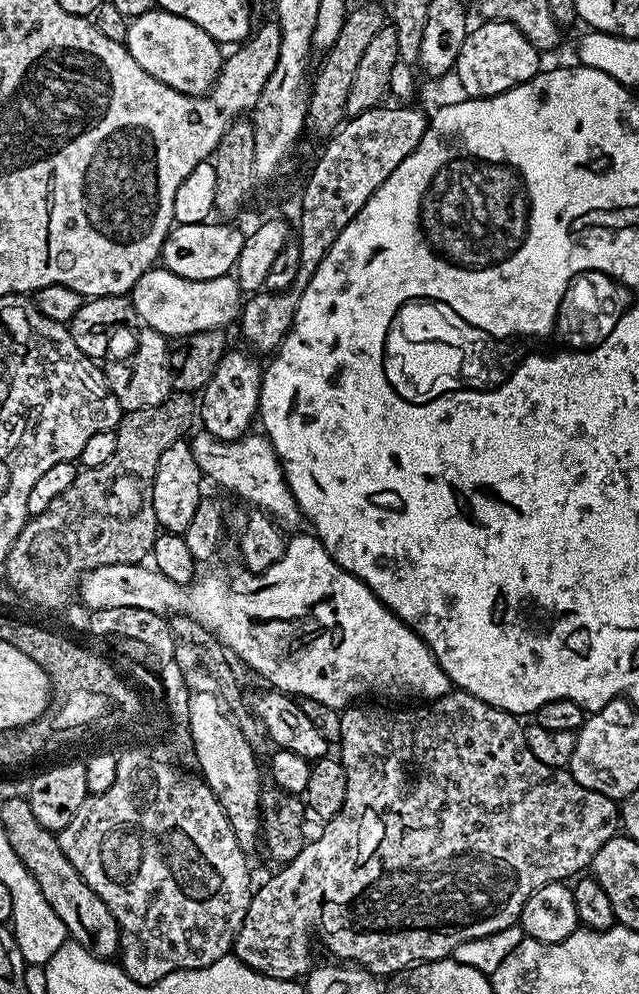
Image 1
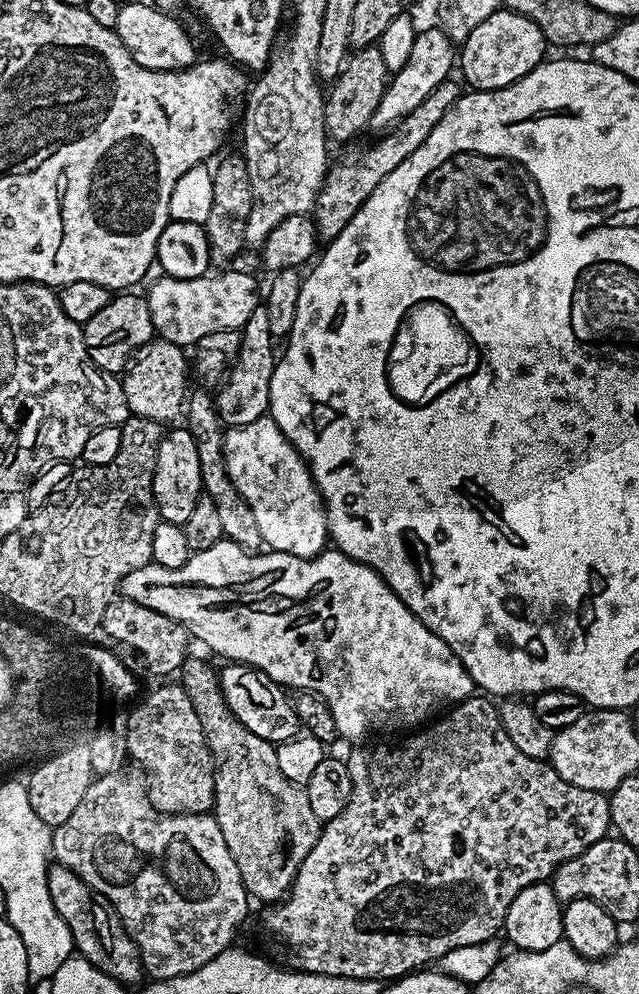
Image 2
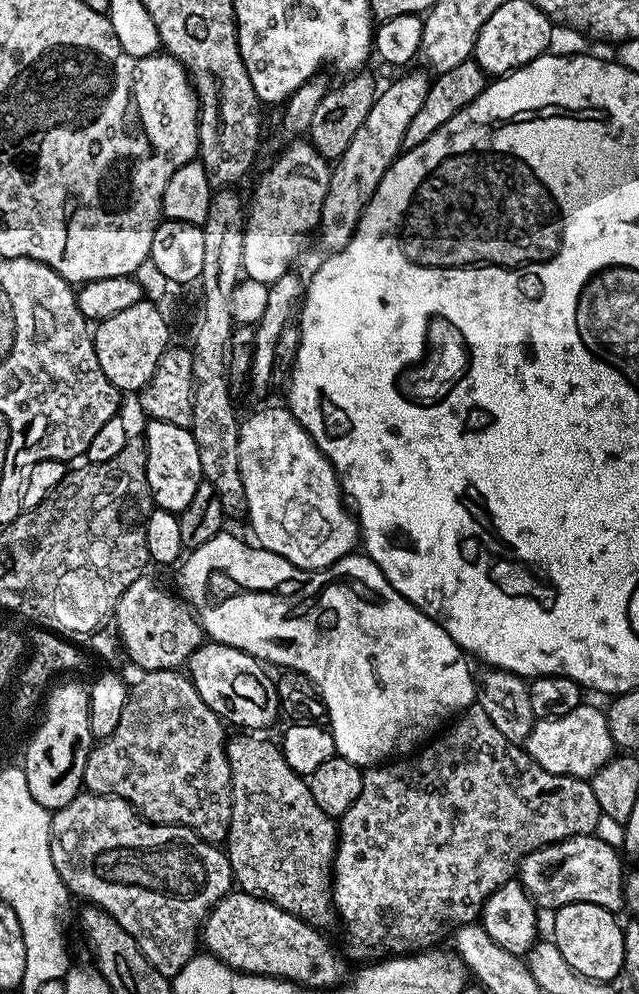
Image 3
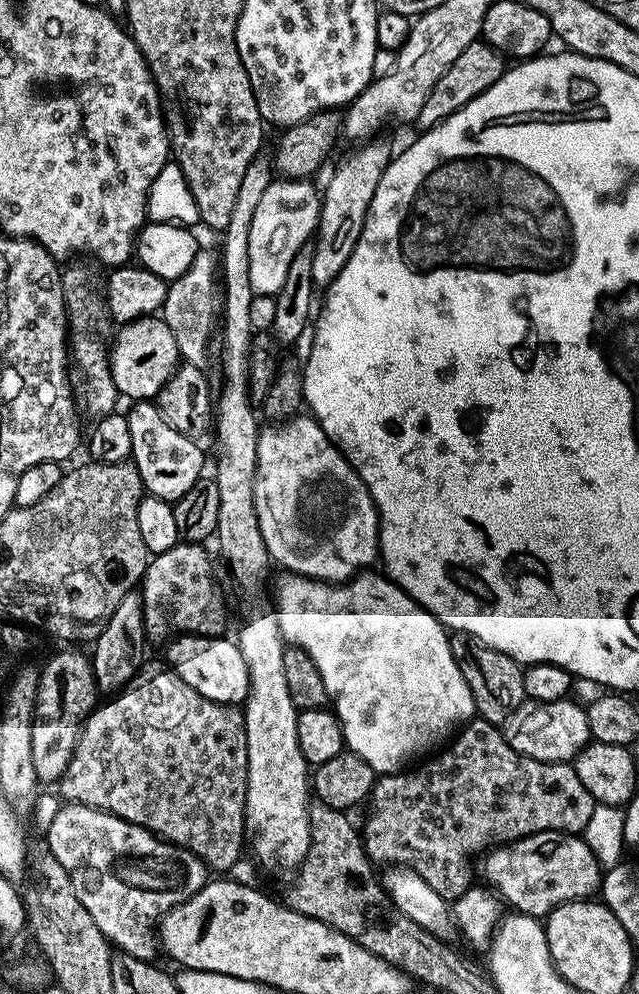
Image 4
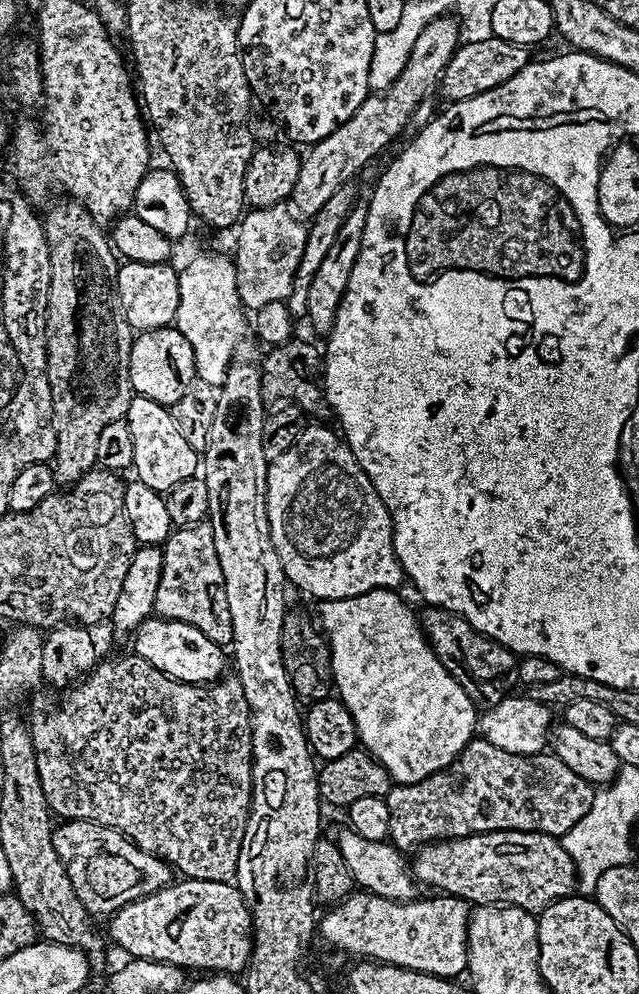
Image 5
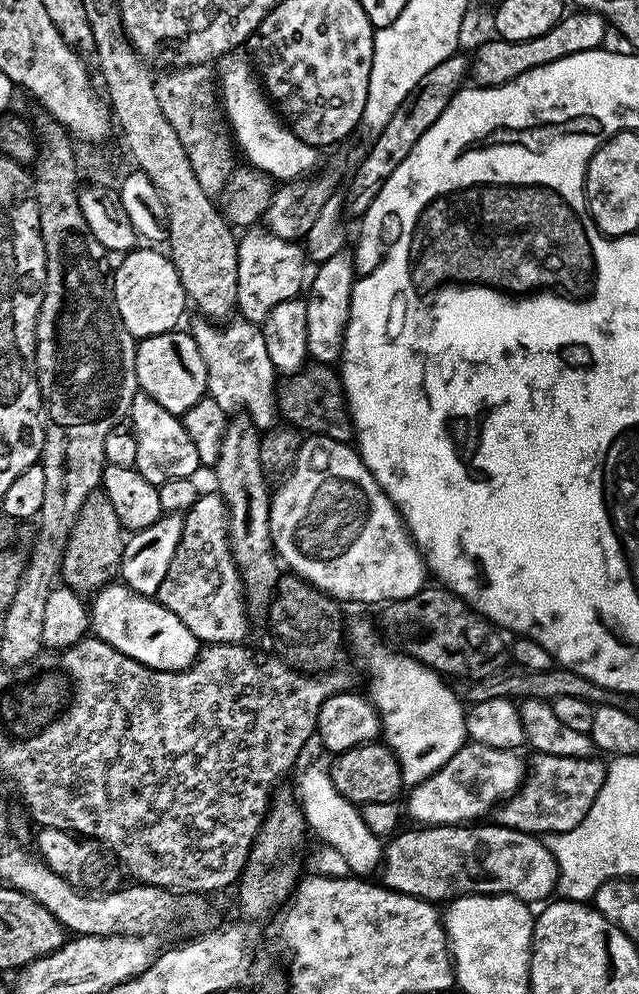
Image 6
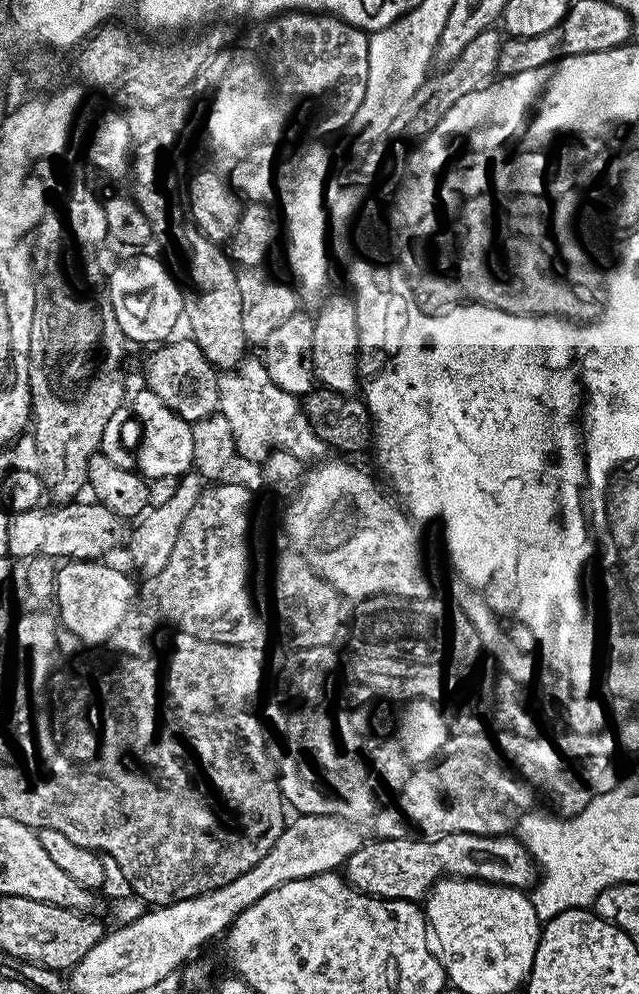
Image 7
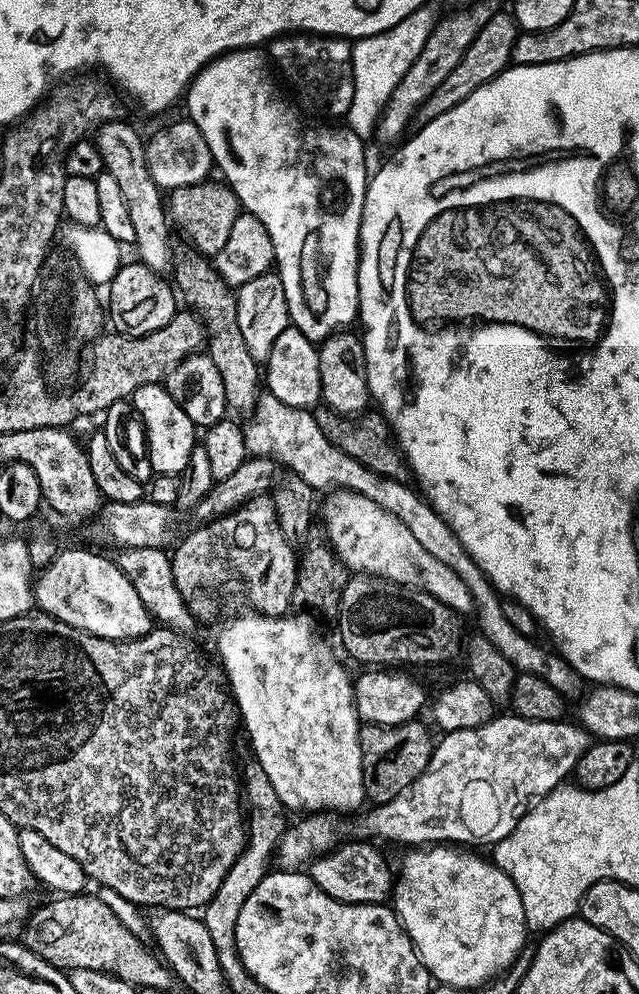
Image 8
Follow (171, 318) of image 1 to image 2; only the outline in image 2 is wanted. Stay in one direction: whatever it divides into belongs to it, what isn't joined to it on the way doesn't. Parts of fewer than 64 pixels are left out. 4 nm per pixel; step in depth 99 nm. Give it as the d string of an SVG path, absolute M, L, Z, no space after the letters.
M222 270L217 274L205 274L194 278L193 280L179 280L173 276L161 275L160 280L156 280L146 291L148 309L152 319L152 327L155 335L161 340L169 340L181 346L194 346L206 334L214 334L218 330L237 330L243 328L244 323L254 314L254 310L261 307L262 292L256 289L256 280L248 272L230 272L231 270Z

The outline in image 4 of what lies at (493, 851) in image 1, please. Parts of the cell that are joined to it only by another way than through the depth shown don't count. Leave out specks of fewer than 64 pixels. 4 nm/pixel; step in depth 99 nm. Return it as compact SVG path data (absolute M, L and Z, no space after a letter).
M469 720L447 747L428 759L420 762L425 764L417 763L405 771L384 774L377 779L370 797L372 809L364 828L362 824L362 839L369 860L377 865L411 868L449 902L473 887L472 856L479 857L499 845L539 832L583 833L597 806L571 763L551 764L518 754L506 742L503 731L489 720Z

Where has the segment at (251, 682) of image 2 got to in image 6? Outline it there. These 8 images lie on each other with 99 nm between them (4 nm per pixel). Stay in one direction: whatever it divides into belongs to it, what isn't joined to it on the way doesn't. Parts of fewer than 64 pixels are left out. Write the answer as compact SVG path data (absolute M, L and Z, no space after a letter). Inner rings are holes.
M122 582L105 584L90 604L91 631L95 639L104 640L122 654L142 662L148 668L174 672L196 663L202 641L182 623L174 610L166 610L159 600L138 596ZM96 631L96 632L95 632Z

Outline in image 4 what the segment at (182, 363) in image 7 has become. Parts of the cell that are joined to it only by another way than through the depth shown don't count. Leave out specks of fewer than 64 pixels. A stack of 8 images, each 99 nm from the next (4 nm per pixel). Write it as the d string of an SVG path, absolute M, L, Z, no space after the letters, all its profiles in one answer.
M156 314L143 316L123 325L115 333L110 359L117 393L121 397L129 396L129 401L132 402L155 401L162 386L166 386L181 363L178 342L174 342L170 326L166 326L166 322Z

